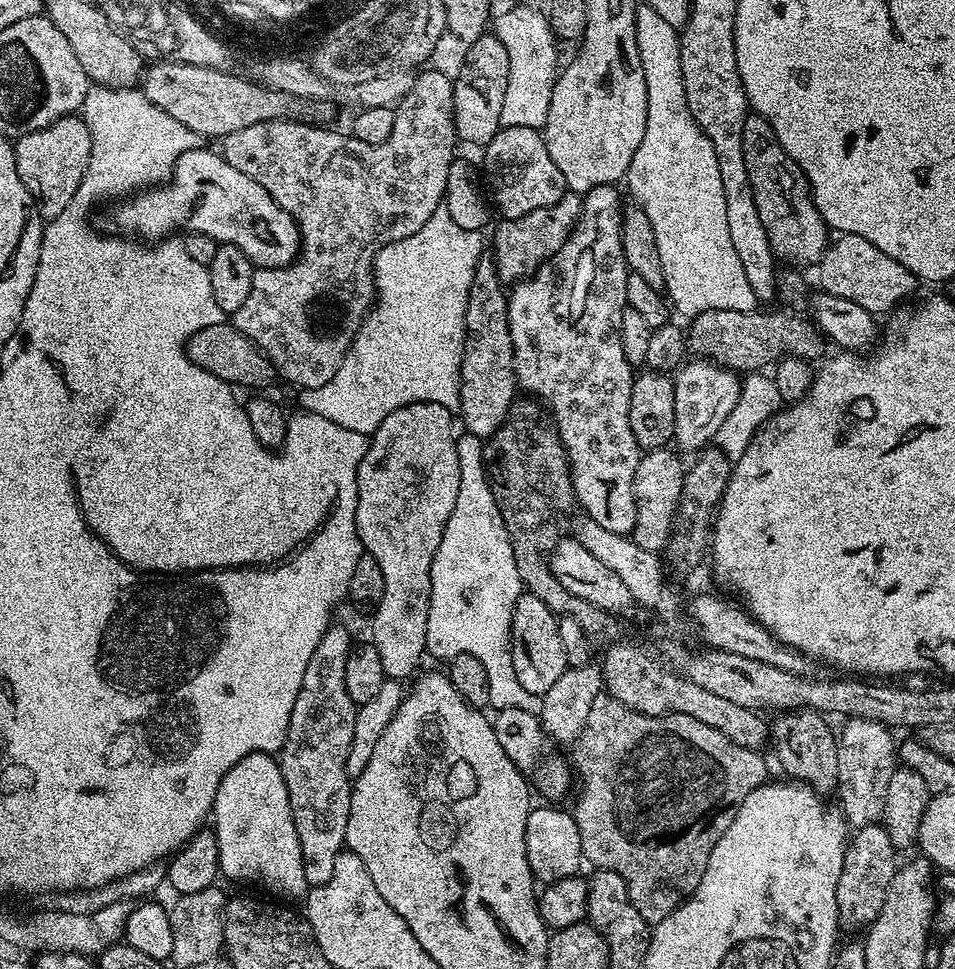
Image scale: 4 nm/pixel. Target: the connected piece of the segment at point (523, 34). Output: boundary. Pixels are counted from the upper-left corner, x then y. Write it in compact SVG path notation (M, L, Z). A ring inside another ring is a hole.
M528 4L508 8L498 16L494 20L494 35L502 42L502 46L506 46L506 54L510 58L510 78L506 82L506 98L502 101L501 125L506 128L526 126L543 129L550 114L550 98L558 75L558 38L552 33L547 15Z

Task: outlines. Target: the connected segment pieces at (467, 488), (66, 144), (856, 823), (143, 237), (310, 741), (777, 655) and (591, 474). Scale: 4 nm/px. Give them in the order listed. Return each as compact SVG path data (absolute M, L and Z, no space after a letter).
M460 434L456 437L458 463L461 467L461 481L458 498L454 505L448 527L442 534L430 566L429 616L426 622L425 646L427 655L447 662L458 654L474 654L482 666L486 666L486 678L490 678L490 705L493 709L521 708L527 712L539 713L541 697L522 690L518 674L514 672L512 661L512 615L516 599L522 594L518 566L512 549L512 539L508 537L506 526L498 502L488 481L488 471L484 468L485 441L478 436Z
M79 115L63 116L58 122L15 141L18 178L32 195L35 213L43 221L52 220L70 204L90 162L90 130Z
M848 718L843 723L844 729L838 732L838 807L853 829L865 828L883 817L890 774L898 767L898 740L892 737L893 729L877 720Z
M207 146L182 154L166 182L129 195L121 199L119 204L120 209L116 212L116 224L121 228L119 231L125 237L140 242L160 242L183 232L209 236L217 245L238 246L238 250L242 250L242 254L246 254L256 268L287 268L300 252L300 231L291 214L282 210L282 206L278 206L278 202L274 202L274 198L270 198L266 189L250 178L250 174L242 174L242 170L230 166L230 162L226 162L219 151L211 152Z
M339 622L330 624L322 639L311 654L302 686L294 709L291 710L290 726L287 728L284 744L278 754L283 780L286 782L290 798L291 812L294 814L295 829L298 831L299 845L302 848L303 870L309 887L325 885L334 874L334 861L345 847L346 822L349 821L352 778L346 774L346 757L354 734L354 718L357 705L347 693L345 676L346 661L354 647L349 630Z
M696 596L692 600L692 616L700 623L700 632L711 649L742 654L742 658L754 658L758 662L766 662L770 666L778 666L778 670L793 672L799 676L808 676L809 657L783 644L770 629L763 628L755 616L749 614L743 607L731 608L724 600L716 596Z
M616 184L594 186L594 190L583 193L580 221L566 238L566 242L549 260L545 260L531 276L523 277L511 285L508 292L508 321L512 338L512 353L516 359L516 383L521 389L533 392L545 405L552 407L556 415L555 427L560 433L560 442L568 452L568 466L572 474L572 490L578 504L584 507L583 515L616 534L627 536L636 528L638 511L638 473L642 449L634 438L634 430L630 428L630 392L634 379L634 365L626 358L626 350L622 348L622 314L627 310L626 282L630 271L624 251L622 250L622 230L620 223L624 221L620 192Z

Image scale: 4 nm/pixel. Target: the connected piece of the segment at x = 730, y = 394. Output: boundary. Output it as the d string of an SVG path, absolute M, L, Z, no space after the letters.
M689 359L674 376L674 444L677 449L685 448L691 454L699 453L705 445L717 439L742 391L742 380L737 373L710 360L695 359Z

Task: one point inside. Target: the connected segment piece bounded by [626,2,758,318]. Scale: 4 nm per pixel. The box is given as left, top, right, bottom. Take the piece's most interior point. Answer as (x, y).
(674, 176)

